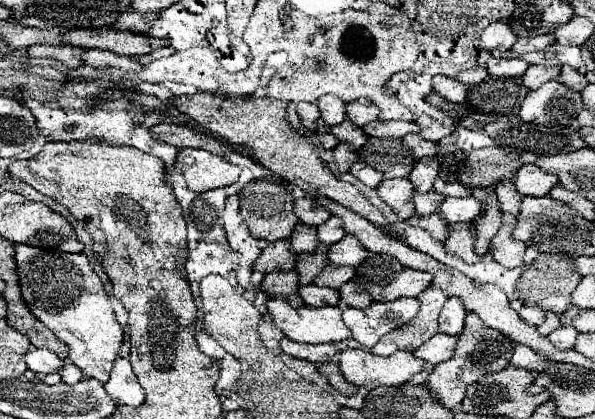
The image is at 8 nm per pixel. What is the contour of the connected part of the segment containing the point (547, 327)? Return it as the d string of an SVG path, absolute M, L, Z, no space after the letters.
M548 313L548 315L546 315L546 319L544 319L544 323L542 323L542 325L538 325L538 331L540 331L542 335L550 335L550 333L552 333L552 331L556 331L560 325L562 325L562 323L560 323L558 315L556 315L556 313Z

